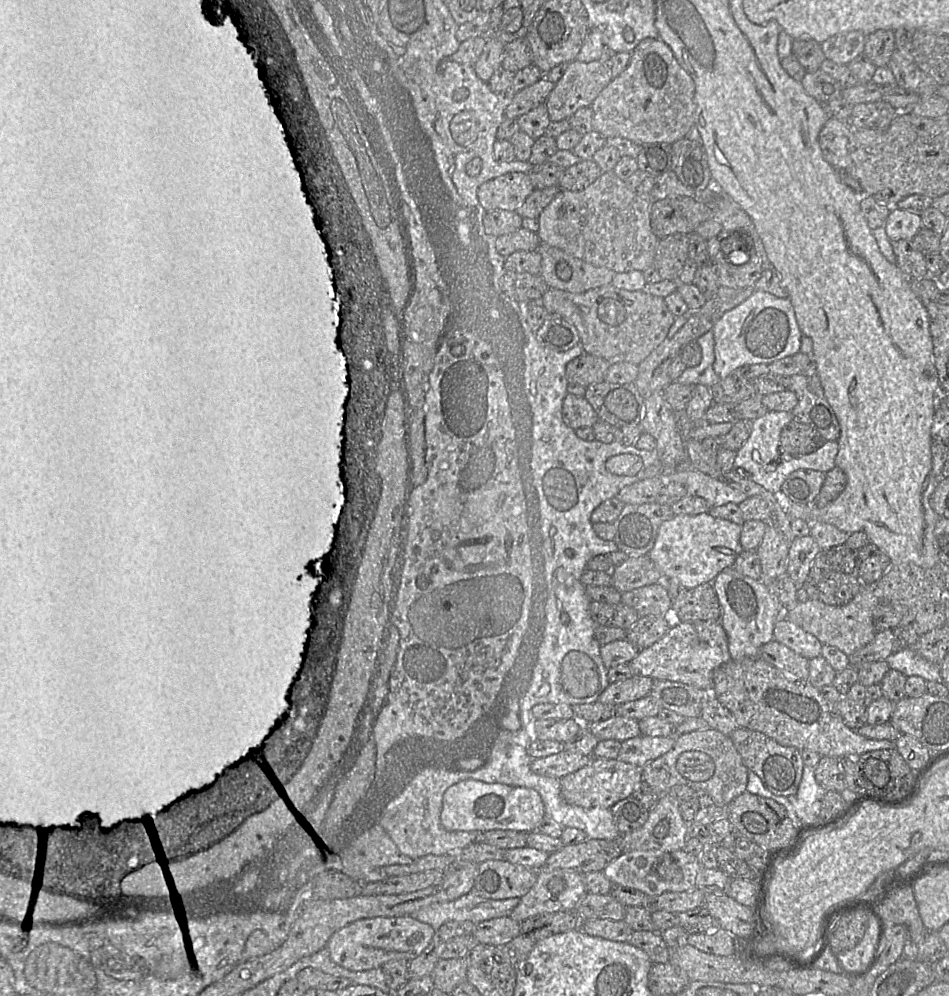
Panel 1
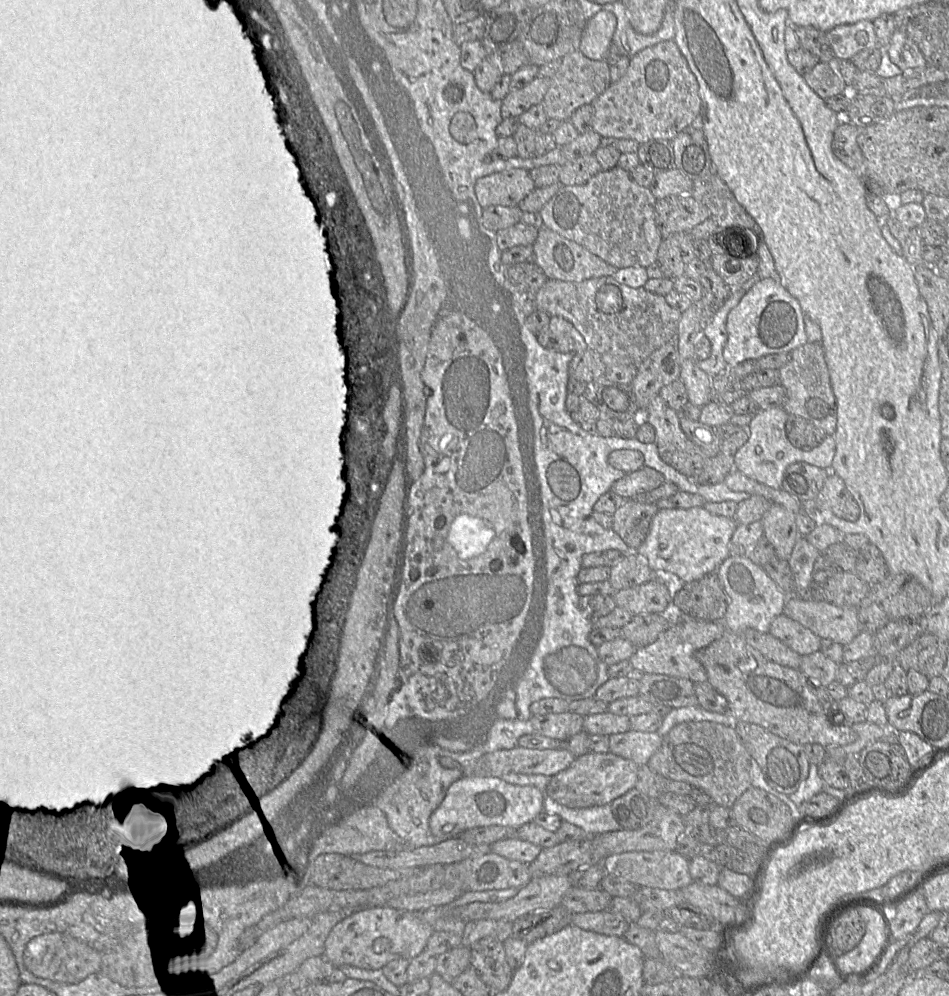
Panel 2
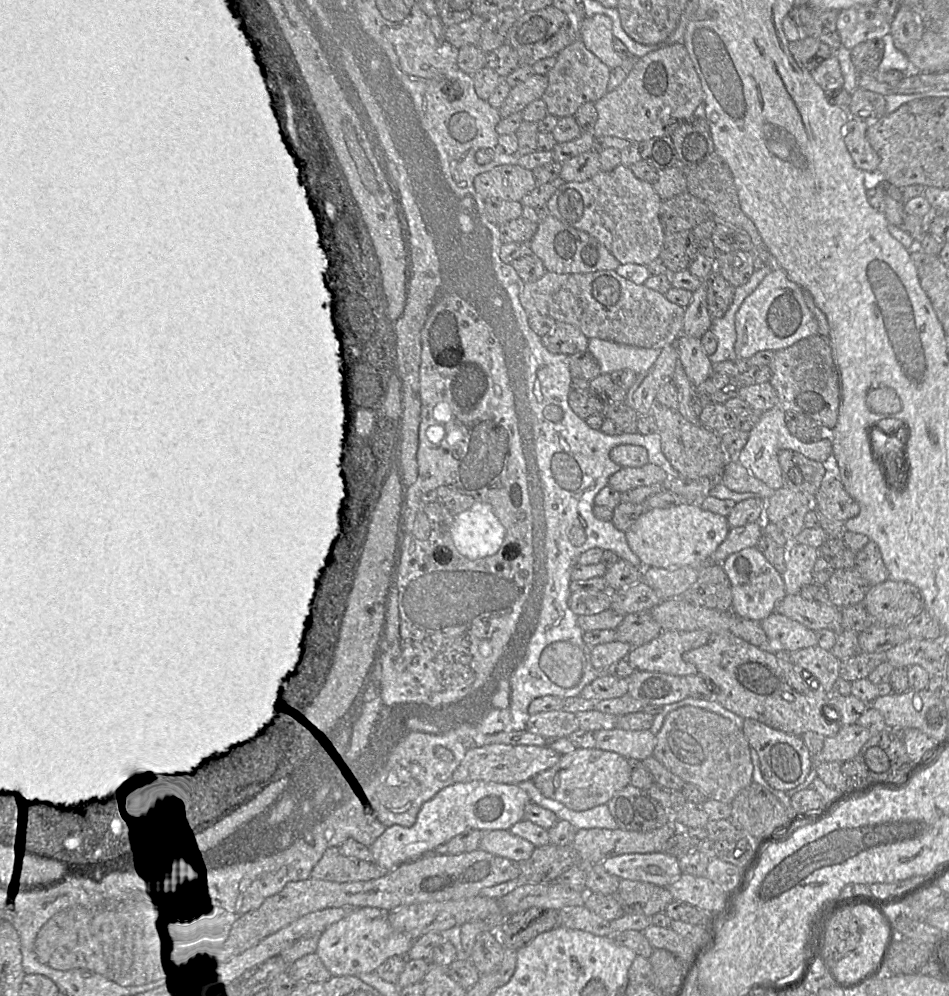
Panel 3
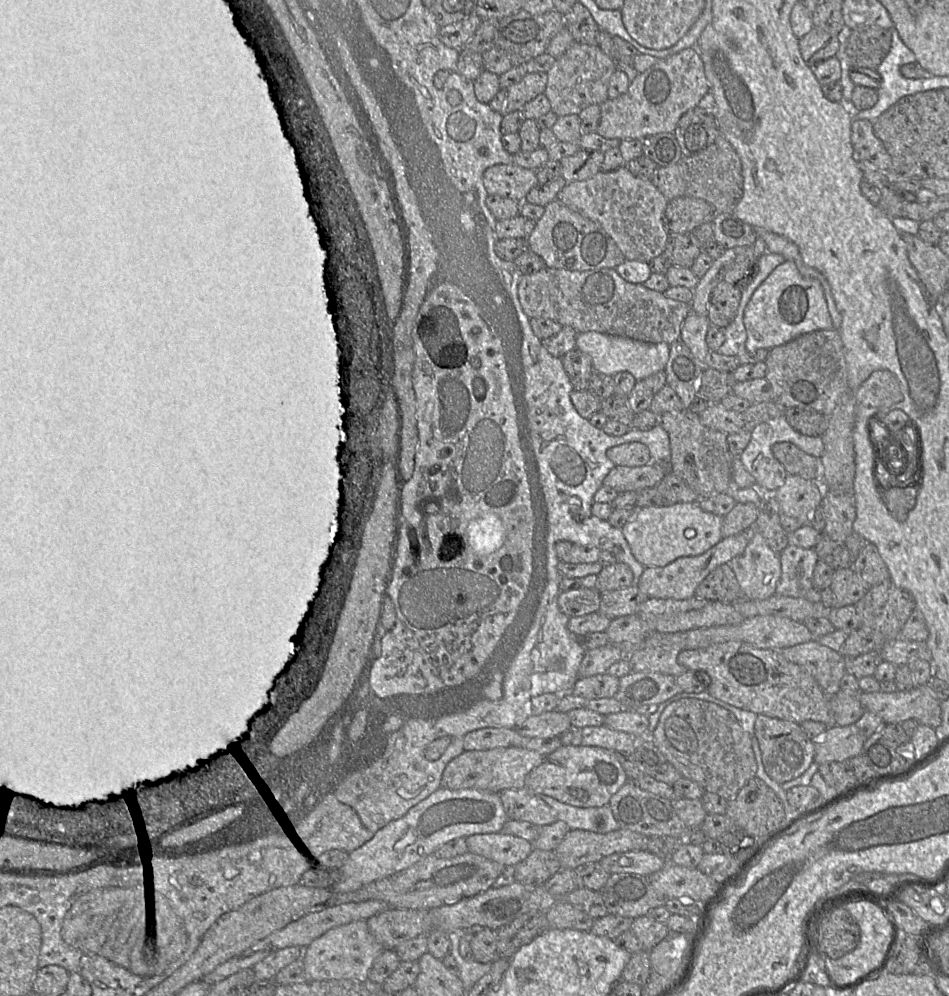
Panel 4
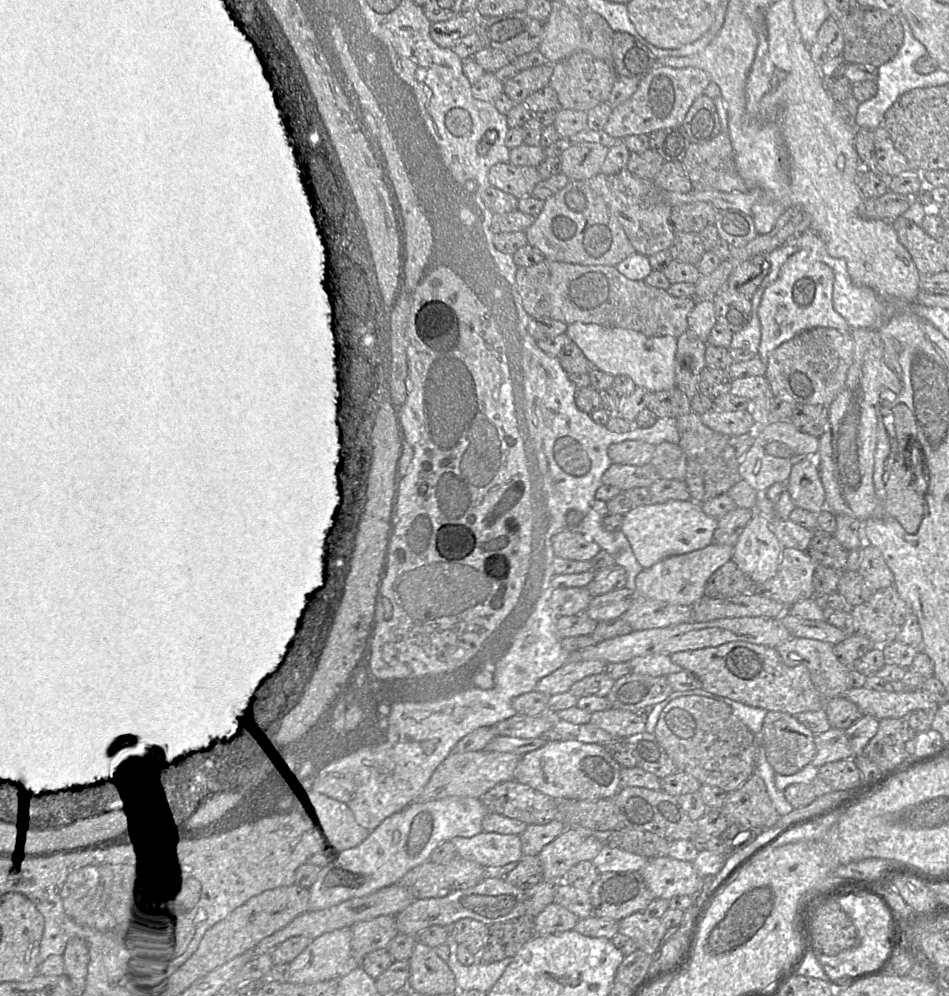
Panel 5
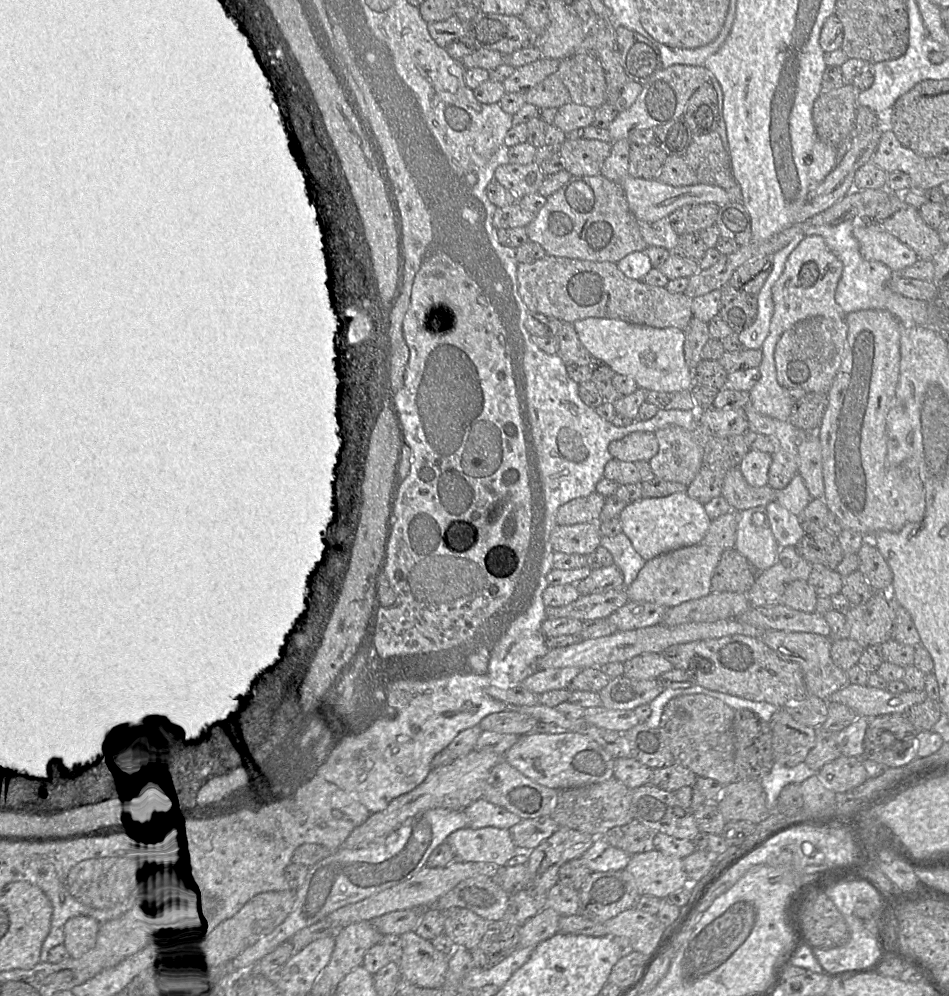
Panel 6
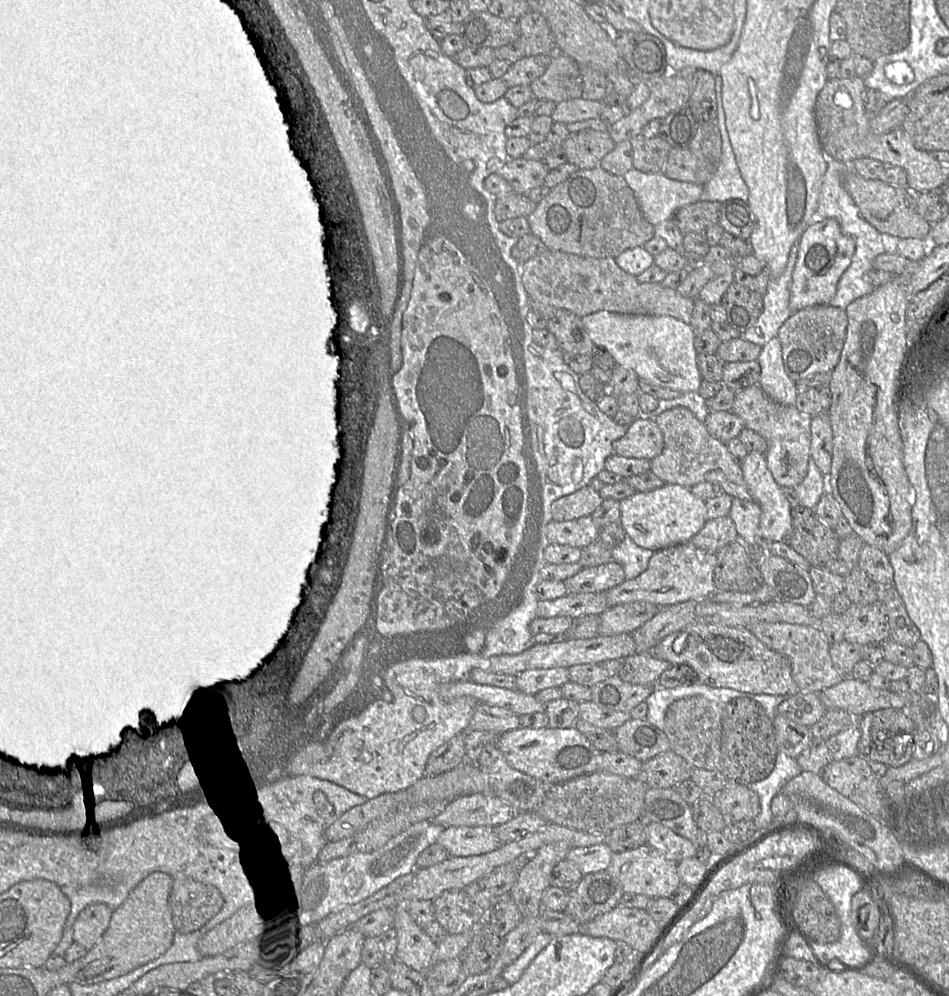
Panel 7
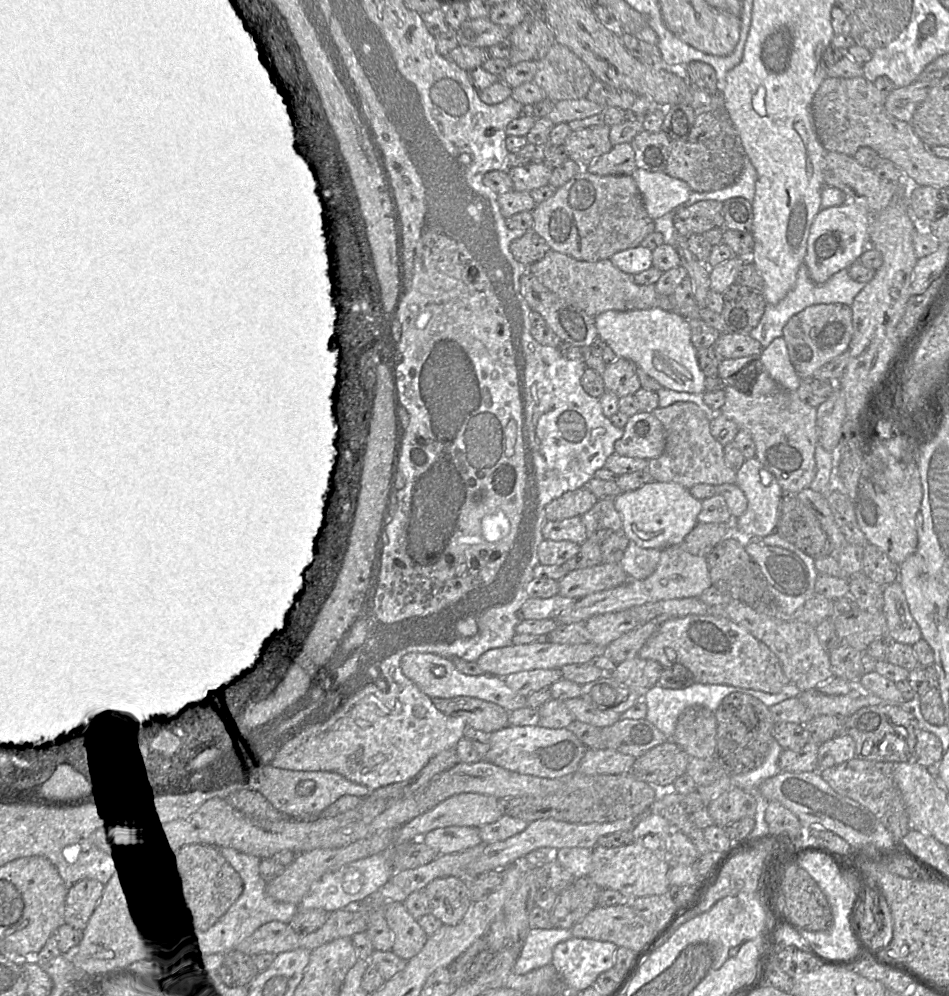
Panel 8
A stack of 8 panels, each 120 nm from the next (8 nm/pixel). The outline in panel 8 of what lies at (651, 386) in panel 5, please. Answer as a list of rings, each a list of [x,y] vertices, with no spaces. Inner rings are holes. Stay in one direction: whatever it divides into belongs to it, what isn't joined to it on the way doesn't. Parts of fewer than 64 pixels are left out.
[[[661,308],[616,311],[597,315],[595,325],[602,339],[617,355],[631,361],[664,388],[677,392],[703,394],[706,376],[699,367],[697,349],[691,342],[689,320],[678,312]]]

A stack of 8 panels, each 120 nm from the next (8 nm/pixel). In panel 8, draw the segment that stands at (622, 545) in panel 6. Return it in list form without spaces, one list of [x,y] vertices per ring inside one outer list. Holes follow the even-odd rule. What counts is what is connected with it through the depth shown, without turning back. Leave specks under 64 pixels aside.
[[[629,541],[619,564],[628,579],[645,579],[655,571],[660,551],[653,548],[641,548],[634,541]]]

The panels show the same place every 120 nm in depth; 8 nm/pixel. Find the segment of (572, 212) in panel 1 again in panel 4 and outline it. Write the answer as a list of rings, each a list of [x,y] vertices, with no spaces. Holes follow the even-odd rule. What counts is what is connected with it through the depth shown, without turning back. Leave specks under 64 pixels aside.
[[[626,165],[610,172],[599,171],[584,181],[567,183],[558,194],[557,200],[600,224],[626,260],[649,263],[665,251],[669,232],[662,218],[669,201],[650,180],[635,177]]]

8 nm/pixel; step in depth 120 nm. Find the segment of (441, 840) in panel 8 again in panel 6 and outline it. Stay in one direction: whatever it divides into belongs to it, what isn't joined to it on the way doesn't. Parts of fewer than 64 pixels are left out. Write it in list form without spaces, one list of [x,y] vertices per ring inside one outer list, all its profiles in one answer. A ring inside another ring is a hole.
[[[465,827],[452,832],[446,842],[452,847],[456,860],[465,862],[504,866],[517,854],[509,829]]]

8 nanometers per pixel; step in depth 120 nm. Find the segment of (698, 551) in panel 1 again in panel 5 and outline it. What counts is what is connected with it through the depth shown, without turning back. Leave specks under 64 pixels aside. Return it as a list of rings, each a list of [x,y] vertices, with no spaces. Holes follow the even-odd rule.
[[[692,500],[668,501],[634,506],[623,516],[621,532],[630,543],[633,554],[643,569],[674,555],[703,549],[713,542],[718,519],[707,516],[701,504]]]

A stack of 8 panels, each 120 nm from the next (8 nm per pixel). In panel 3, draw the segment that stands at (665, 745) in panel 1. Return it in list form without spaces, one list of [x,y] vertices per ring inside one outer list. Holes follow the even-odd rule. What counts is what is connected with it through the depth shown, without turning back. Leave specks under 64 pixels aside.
[[[615,727],[593,733],[598,749],[615,752],[627,760],[645,760],[653,755],[656,745],[656,735],[650,730],[624,730]]]

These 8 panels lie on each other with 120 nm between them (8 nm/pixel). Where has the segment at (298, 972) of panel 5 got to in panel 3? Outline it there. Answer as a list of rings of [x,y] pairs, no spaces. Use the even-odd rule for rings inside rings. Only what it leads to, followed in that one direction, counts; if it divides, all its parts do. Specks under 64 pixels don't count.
[[[373,907],[352,909],[344,918],[321,933],[315,953],[332,976],[356,976],[360,973],[371,973],[391,956],[406,956],[414,940],[396,931],[389,923],[388,914],[389,911]]]

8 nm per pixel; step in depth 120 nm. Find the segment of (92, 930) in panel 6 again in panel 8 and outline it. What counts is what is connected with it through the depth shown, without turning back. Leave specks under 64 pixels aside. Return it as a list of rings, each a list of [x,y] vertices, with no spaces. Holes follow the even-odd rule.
[[[90,878],[72,885],[66,896],[64,923],[75,929],[84,930],[101,899],[103,888],[103,883]]]

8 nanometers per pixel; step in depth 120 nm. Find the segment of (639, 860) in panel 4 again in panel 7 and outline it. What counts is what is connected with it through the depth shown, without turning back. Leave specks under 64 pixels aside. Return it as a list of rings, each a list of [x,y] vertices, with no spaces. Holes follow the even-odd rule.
[[[603,842],[589,847],[573,847],[566,859],[573,862],[583,875],[606,870],[611,862],[613,852]]]

